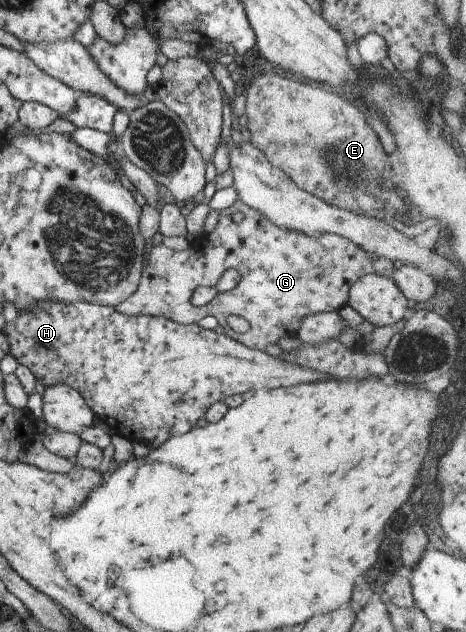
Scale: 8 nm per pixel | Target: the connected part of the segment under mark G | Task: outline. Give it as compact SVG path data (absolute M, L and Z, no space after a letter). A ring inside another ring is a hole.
M238 197L231 205L231 207L218 212L219 219L217 219L217 225L215 225L215 229L213 229L211 233L204 234L203 236L189 238L189 243L185 249L173 252L167 247L164 247L162 244L155 245L151 251L149 251L149 255L147 255L147 261L144 261L144 267L140 271L139 282L137 283L135 292L130 297L127 297L123 302L120 302L114 309L118 313L127 316L137 316L142 314L147 316L165 317L170 321L182 325L197 324L200 319L203 319L206 316L211 316L213 319L217 319L217 322L223 327L223 335L225 335L227 338L240 342L242 345L245 345L250 349L264 352L267 345L277 344L278 341L284 337L295 337L299 327L301 326L301 321L304 318L307 318L309 315L324 312L338 312L338 310L346 305L348 290L351 288L351 285L355 284L355 281L358 281L361 277L370 274L376 274L390 278L392 273L395 271L390 260L387 260L382 256L369 254L368 252L365 252L360 246L357 246L354 242L349 241L349 239L344 239L343 237L337 236L336 234L323 233L317 236L309 236L300 232L290 231L284 228L277 228L275 225L271 224L271 221L268 221L257 211L254 211L247 205L244 205L238 199ZM233 213L241 213L241 221L239 221L239 223L233 223L233 221L231 221L231 215L233 215ZM229 268L235 268L239 273L239 277L241 278L239 279L239 283L235 285L235 288L231 289L231 291L216 293L213 299L211 299L211 301L202 307L193 307L193 305L190 303L190 296L193 294L193 289L196 289L200 286L213 288L217 283L217 280L221 277L223 271ZM226 315L235 315L237 317L244 318L245 321L247 321L249 324L249 330L245 331L243 334L233 332L224 321Z

